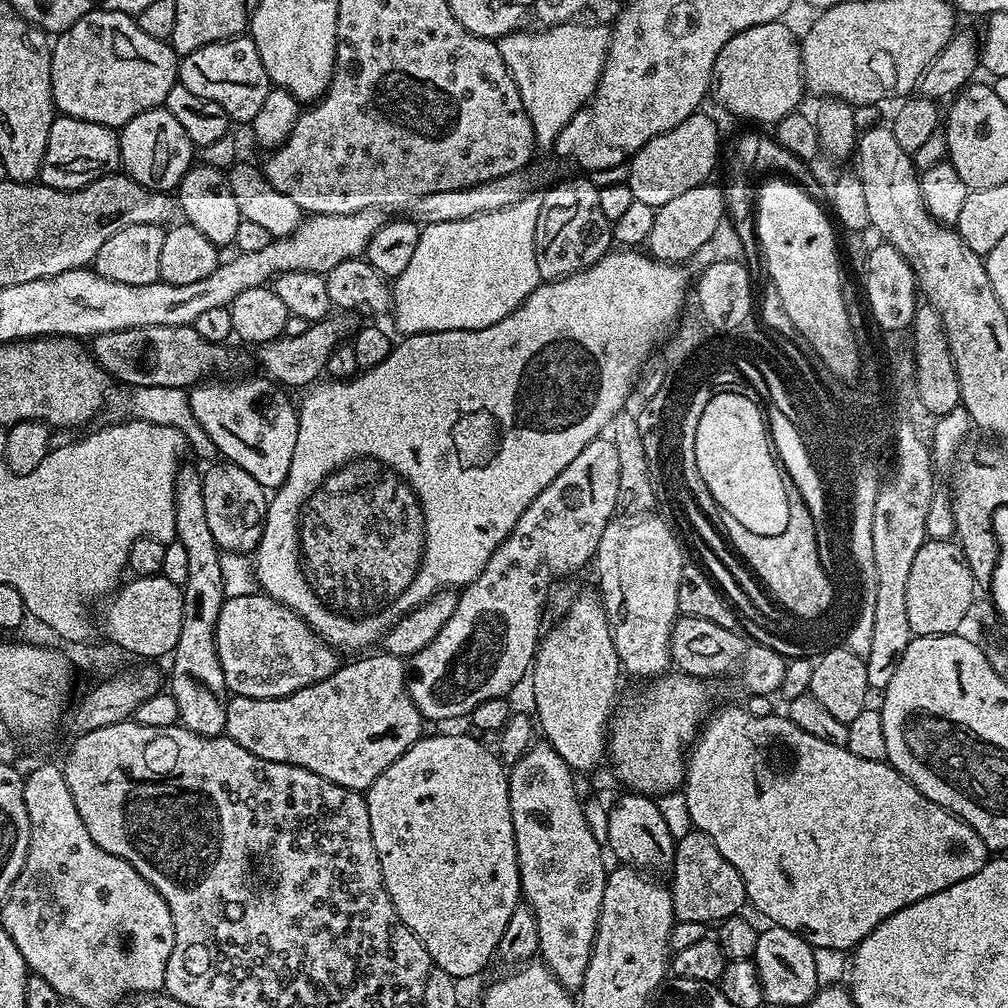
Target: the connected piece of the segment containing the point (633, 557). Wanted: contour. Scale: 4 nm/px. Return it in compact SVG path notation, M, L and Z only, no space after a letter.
M617 514L608 521L606 530L598 542L594 557L596 576L600 579L598 595L606 610L608 625L612 631L614 650L620 659L620 667L632 676L659 678L669 671L672 651L670 638L676 625L678 606L678 582L686 563L684 552L672 533L672 528L660 516L653 514Z

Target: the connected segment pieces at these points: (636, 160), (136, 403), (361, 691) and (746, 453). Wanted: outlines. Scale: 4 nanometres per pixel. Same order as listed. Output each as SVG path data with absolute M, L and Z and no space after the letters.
M703 111L695 112L686 122L674 126L674 130L660 132L646 146L637 150L627 165L626 183L633 191L633 198L646 202L651 208L661 208L670 198L694 190L694 186L705 183L716 168L716 155L720 152L720 136L716 124Z
M133 384L109 385L104 394L104 402L98 413L100 422L105 424L123 424L126 420L153 422L155 425L172 425L183 433L189 449L202 460L212 462L219 452L210 441L209 435L190 410L188 392L183 388L168 386L134 386Z
M381 651L380 656L364 654L353 664L337 667L336 673L317 684L306 686L289 696L273 700L255 700L232 696L226 710L224 732L238 746L270 762L293 764L310 770L338 786L367 790L411 744L421 739L422 717L408 693L406 664L399 656Z
M720 390L706 403L702 411L704 420L700 420L700 437L696 439L696 456L700 456L700 472L704 472L704 480L712 484L712 492L720 496L720 504L728 507L728 512L736 512L748 528L756 528L756 532L780 532L784 528L786 510L784 509L784 492L789 489L785 473L774 455L770 443L770 433L766 427L766 416L754 401L743 396L743 391L730 392Z

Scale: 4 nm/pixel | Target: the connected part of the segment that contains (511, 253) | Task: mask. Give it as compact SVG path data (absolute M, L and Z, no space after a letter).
M528 194L512 206L497 212L478 214L456 222L424 224L420 229L418 247L406 270L394 277L393 307L396 328L404 336L442 330L482 330L502 322L523 304L524 300L542 282L536 261L536 227L540 200Z

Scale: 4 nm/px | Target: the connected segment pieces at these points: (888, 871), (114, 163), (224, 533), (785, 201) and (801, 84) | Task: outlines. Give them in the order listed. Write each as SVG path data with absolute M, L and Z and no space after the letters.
M728 704L725 708L720 708L712 717L703 721L702 727L699 729L694 743L690 748L690 755L686 760L686 771L684 774L684 782L682 785L682 793L684 792L684 808L688 811L688 816L692 819L691 827L695 831L706 834L714 842L714 846L718 846L718 850L722 854L722 858L726 858L726 862L730 862L730 866L734 866L734 870L738 870L738 874L744 883L744 895L749 905L753 904L762 915L768 919L769 925L777 928L785 928L794 934L798 934L804 941L812 945L813 948L839 948L841 950L855 949L856 945L869 936L874 929L877 928L887 916L892 916L898 910L902 910L906 906L910 906L914 902L918 902L922 898L926 898L930 894L938 894L938 890L946 890L950 886L954 886L954 882L962 882L962 878L970 878L970 874L974 874L978 870L982 870L982 866L989 859L990 849L982 842L982 838L978 838L978 834L964 820L952 815L942 806L938 806L934 802L930 802L930 798L923 796L912 783L901 776L891 764L887 762L866 762L866 758L858 758L858 754L850 754L847 746L834 746L830 742L822 742L822 738L814 738L814 734L806 734L806 730L802 730L798 726L794 726L794 722L788 720L787 715L780 716L759 716L756 712L747 712L744 708L739 708L736 704Z
M60 114L50 126L50 138L46 142L38 180L51 188L85 188L98 178L113 175L120 167L120 137L113 129Z
M216 462L209 468L212 469L203 473L204 501L206 523L210 526L210 534L214 534L214 542L225 552L255 553L264 529L264 516L268 512L266 489L237 464Z
M788 178L764 181L754 200L755 230L763 263L768 263L768 276L780 299L777 300L778 307L786 310L790 321L803 336L803 343L812 347L838 375L856 372L861 367L862 357L856 349L847 318L850 304L844 301L833 221L800 184Z
M780 20L750 26L750 30L734 34L714 62L714 96L726 111L736 116L775 125L786 114L799 109L802 94L806 92L800 45L799 37Z

